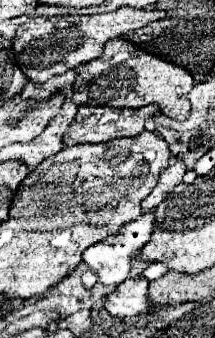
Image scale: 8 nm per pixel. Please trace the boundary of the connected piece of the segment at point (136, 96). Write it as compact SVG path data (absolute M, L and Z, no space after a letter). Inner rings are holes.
M111 39L105 45L101 57L89 61L79 69L79 85L75 85L73 101L89 105L109 105L109 107L129 107L137 109L149 103L159 105L161 113L183 121L191 115L191 103L187 99L195 79L185 67L171 63L159 55L153 55L129 39Z

